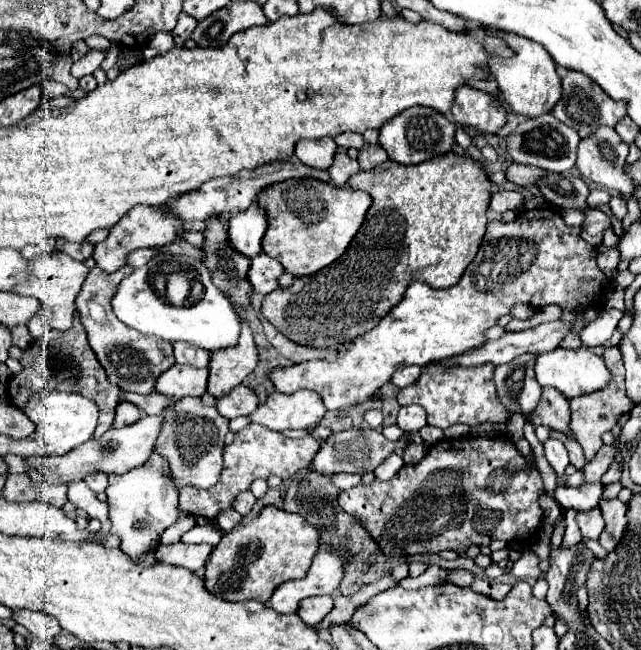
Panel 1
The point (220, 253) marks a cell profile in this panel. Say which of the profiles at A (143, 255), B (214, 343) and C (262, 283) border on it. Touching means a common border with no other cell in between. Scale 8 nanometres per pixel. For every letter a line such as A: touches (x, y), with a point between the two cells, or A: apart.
A: apart
B: touches (220, 290)
C: touches (247, 277)

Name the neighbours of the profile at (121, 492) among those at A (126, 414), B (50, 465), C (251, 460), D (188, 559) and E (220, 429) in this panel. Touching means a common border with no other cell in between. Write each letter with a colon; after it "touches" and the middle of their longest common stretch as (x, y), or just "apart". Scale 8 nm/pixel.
A: apart
B: touches (135, 467)
C: touches (178, 499)
D: touches (155, 551)
E: touches (168, 467)

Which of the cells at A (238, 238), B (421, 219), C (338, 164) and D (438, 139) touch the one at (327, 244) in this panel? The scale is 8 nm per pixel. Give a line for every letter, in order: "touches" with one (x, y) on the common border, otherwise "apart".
A: touches (266, 224)
B: touches (352, 236)
C: touches (337, 185)
D: apart

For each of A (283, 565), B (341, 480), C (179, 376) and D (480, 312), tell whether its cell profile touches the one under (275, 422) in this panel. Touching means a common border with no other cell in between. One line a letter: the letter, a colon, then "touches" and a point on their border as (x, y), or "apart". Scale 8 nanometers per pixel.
A: apart
B: apart
C: apart
D: touches (305, 389)

